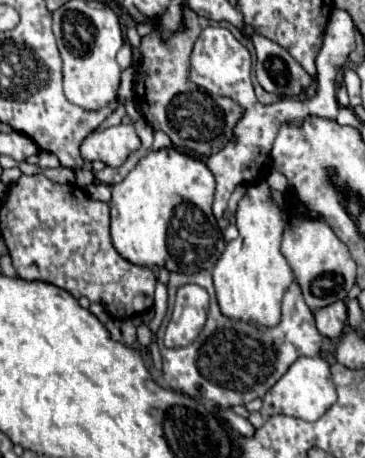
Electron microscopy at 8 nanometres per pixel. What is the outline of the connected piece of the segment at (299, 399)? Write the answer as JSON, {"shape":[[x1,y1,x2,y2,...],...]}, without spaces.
{"shape":[[316,356,316,358,298,358,288,372,266,392,264,396,264,406,260,410,262,418,270,418,276,414,284,414,284,416,294,416,294,418,302,418,308,422,318,420,332,404,336,402,336,388,332,382,332,374,330,374,330,364,328,360]]}

